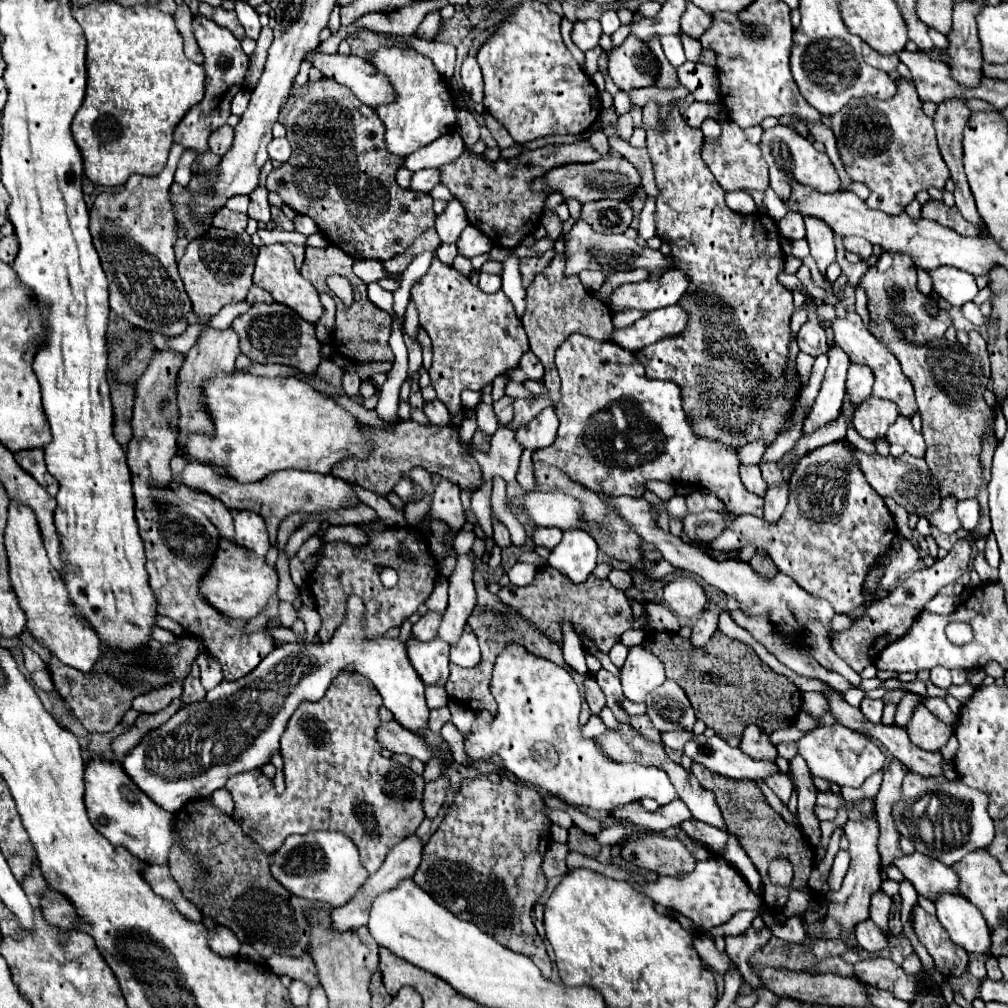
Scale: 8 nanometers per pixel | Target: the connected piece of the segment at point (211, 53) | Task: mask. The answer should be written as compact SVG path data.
M196 14L194 22L194 36L198 40L198 46L204 54L204 70L206 70L206 90L200 106L194 106L192 110L186 112L184 120L178 124L174 132L174 142L184 144L186 148L192 148L196 152L208 152L208 136L220 128L226 118L230 116L230 100L238 90L244 88L244 76L248 70L250 58L244 54L240 40L236 40L226 28L220 28L214 20Z

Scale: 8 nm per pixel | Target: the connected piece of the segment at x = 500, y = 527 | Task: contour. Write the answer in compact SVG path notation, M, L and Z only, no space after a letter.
M494 522L494 540L498 542L500 548L508 548L508 544L512 544L510 532L508 532L508 528L506 528L502 522L500 522L500 524Z

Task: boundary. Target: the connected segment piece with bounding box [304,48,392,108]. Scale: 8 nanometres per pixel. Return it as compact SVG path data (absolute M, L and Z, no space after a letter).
M316 48L306 52L304 60L318 68L326 78L352 88L356 98L366 106L376 108L376 104L384 104L392 98L392 84L388 84L388 78L380 76L364 58L352 54L322 54Z

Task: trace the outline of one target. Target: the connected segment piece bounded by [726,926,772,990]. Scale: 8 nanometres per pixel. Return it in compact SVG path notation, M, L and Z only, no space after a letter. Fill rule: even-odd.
M768 926L762 930L754 930L748 928L744 934L740 936L726 936L726 954L732 958L732 962L738 966L740 974L744 976L744 980L756 990L762 984L760 974L754 972L750 958L754 956L756 950L760 950L772 936L768 936Z

